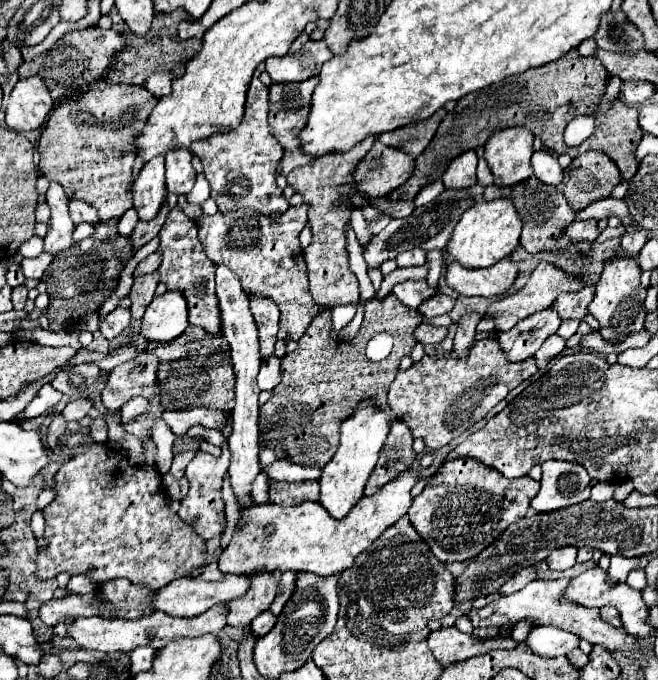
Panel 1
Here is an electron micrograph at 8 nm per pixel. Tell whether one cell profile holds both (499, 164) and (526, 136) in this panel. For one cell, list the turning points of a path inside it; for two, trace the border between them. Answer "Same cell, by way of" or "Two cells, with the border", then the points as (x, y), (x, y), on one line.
Same cell, by way of (496, 160)

